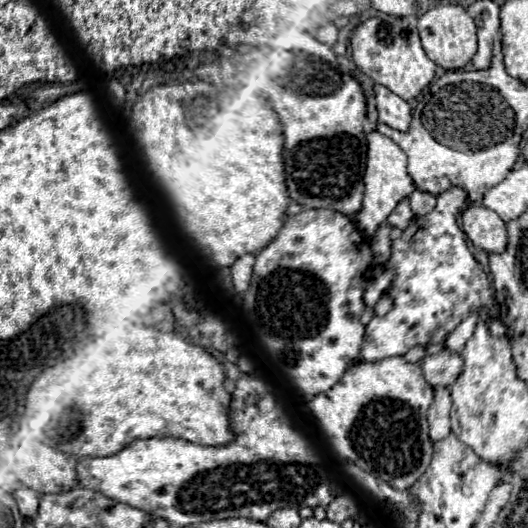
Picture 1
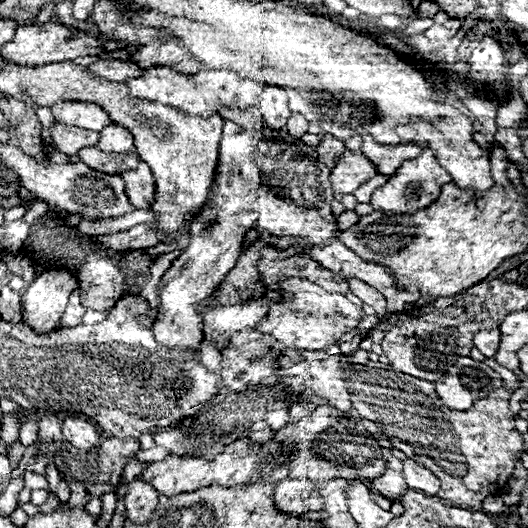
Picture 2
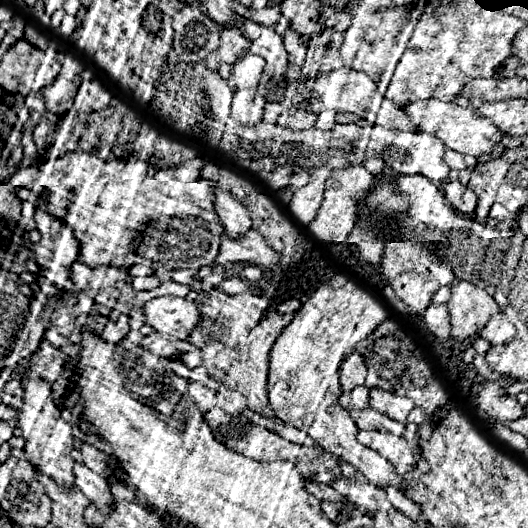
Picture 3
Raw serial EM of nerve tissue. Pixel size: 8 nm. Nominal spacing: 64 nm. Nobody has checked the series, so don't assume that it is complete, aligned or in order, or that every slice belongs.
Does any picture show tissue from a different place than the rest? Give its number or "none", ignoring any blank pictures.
1

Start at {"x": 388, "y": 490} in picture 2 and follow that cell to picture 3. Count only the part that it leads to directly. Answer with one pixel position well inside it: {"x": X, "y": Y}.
{"x": 230, "y": 48}

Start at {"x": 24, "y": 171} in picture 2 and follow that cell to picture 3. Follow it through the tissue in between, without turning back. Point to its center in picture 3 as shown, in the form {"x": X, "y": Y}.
{"x": 401, "y": 359}

